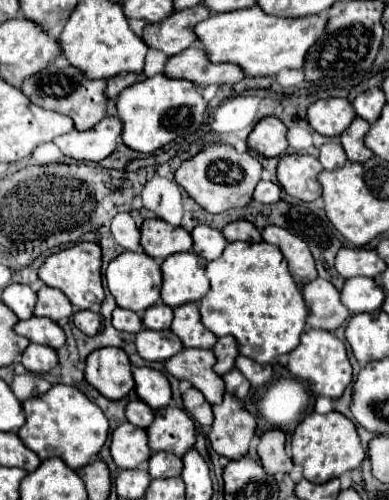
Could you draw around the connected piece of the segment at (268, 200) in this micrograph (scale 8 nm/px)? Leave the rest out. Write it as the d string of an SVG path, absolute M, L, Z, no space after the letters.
M261 180L261 182L257 184L257 188L255 188L253 198L255 198L257 202L263 202L263 204L273 204L273 202L279 202L279 200L281 200L279 194L281 194L279 184L269 182L269 180Z

